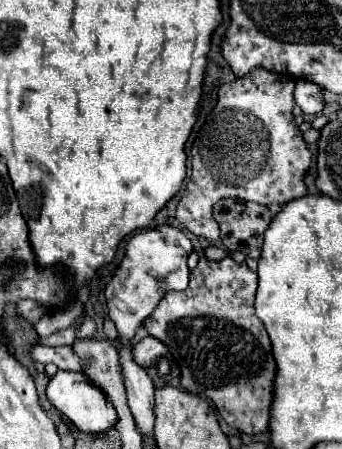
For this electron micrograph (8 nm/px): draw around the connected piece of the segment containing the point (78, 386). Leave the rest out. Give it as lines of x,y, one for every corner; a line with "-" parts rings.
58,371
48,387
46,387
46,395
50,399
50,403
64,413
80,431
84,433
104,433
106,429
110,429
112,425
116,425
116,411
114,405
110,403
110,399
96,387
90,383
90,379
84,373
76,373
76,371

